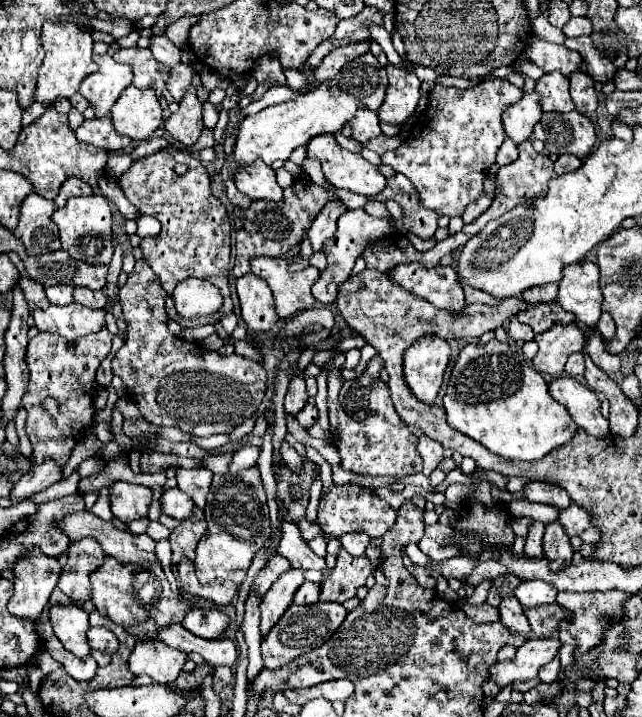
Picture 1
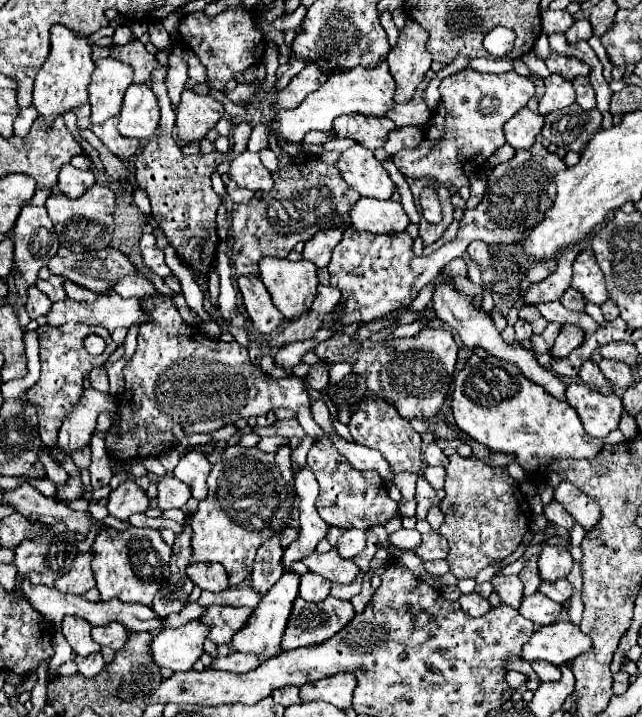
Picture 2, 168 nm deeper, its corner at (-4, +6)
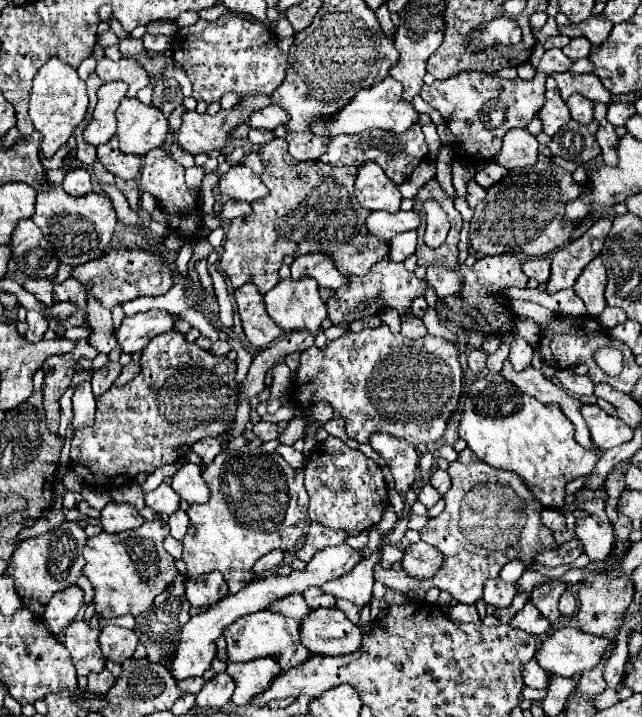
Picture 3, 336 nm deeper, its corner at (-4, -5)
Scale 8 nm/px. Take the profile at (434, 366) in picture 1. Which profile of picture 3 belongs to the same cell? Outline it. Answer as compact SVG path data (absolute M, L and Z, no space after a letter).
M386 324L378 328L364 328L362 332L346 332L338 340L328 342L328 348L308 348L300 354L300 368L294 378L294 390L288 394L292 402L310 408L316 402L328 402L346 422L348 438L368 444L376 432L388 432L412 446L430 444L442 438L446 422L458 404L462 388L462 368L458 350L452 342L440 336L426 334L422 338L406 338L400 332L392 334Z

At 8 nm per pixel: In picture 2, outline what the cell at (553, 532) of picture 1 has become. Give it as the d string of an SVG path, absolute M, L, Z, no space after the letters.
M542 543L542 553L540 553L540 559L538 559L538 569L540 569L542 579L556 581L556 579L566 577L572 569L572 563L574 561L572 561L568 547Z

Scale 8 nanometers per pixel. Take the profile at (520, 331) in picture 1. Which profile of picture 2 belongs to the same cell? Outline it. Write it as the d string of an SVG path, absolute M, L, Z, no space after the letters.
M518 319L518 321L516 321L514 331L516 331L516 339L518 339L518 341L524 341L524 339L530 339L530 337L532 337L532 327L530 327L530 323L524 321L524 319Z

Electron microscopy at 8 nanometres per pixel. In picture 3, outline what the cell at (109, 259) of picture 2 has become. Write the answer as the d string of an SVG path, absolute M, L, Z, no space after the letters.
M140 248L110 250L102 258L76 266L72 276L76 280L80 280L84 284L84 288L90 294L94 294L106 308L114 308L118 304L130 302L140 296L162 296L174 284L170 262L166 258L162 258L158 252L146 252Z

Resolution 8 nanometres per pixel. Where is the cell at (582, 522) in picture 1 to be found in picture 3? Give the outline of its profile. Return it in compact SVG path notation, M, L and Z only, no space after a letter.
M544 508L540 512L542 516L542 522L552 530L552 532L564 532L566 530L566 520L562 516L562 512L558 510L552 510L552 508Z

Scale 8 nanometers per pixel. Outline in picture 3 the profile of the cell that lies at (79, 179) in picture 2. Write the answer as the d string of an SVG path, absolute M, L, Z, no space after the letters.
M86 168L68 170L62 188L72 196L84 196L84 194L92 192L92 174Z

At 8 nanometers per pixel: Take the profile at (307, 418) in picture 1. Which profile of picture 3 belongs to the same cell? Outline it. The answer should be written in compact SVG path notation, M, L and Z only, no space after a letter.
M328 436L326 442L312 448L304 466L304 484L310 496L310 520L320 522L326 528L346 528L350 536L374 528L380 522L382 512L390 506L380 466L334 436Z

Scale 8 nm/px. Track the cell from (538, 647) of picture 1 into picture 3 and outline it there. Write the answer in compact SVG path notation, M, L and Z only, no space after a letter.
M558 628L554 630L540 646L540 650L536 652L536 660L544 670L550 670L552 674L560 674L560 676L574 676L576 672L584 672L590 670L594 666L600 664L602 656L606 654L608 646L612 646L610 638L600 638L588 632L582 632L578 628Z

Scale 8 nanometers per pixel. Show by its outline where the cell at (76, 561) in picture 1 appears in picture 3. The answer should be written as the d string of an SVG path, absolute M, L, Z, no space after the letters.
M72 586L72 588L66 588L62 592L58 592L56 596L52 596L52 600L48 602L46 606L46 620L44 624L48 626L48 630L54 632L54 636L66 632L68 624L78 616L80 608L82 608L82 590L78 586Z

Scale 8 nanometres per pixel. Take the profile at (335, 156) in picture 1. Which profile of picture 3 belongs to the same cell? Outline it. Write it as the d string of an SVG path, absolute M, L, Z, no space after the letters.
M378 164L360 166L356 178L356 198L368 210L398 212L402 204L402 194L398 186L388 180L388 176Z

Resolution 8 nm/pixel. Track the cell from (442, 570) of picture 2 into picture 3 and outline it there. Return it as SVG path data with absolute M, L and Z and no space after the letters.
M376 564L376 566L374 566L374 578L376 578L376 580L380 580L382 584L386 584L388 588L398 590L398 592L402 592L402 594L412 592L412 590L422 582L420 578L406 576L406 572L404 572L404 570L392 570L392 568L384 570L380 564Z

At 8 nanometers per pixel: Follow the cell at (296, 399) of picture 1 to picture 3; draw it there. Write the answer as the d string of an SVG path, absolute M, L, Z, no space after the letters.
M172 330L156 336L142 350L142 372L120 388L106 390L96 398L96 420L92 426L74 432L70 442L70 468L90 488L110 490L134 480L140 472L152 474L156 468L182 458L190 446L202 438L216 438L236 414L236 362L188 344L184 334Z

